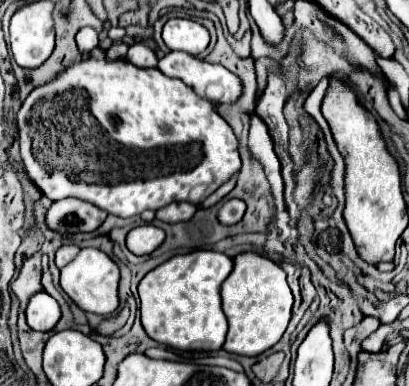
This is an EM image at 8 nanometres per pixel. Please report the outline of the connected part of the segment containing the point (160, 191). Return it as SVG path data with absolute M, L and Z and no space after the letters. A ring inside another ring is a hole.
M89 56L89 58L83 58L83 60L67 66L57 78L53 78L51 82L43 84L43 86L37 86L35 90L29 92L29 96L25 98L25 102L21 104L21 108L17 112L17 128L19 128L19 148L21 148L21 160L25 164L25 172L27 172L29 180L43 192L43 196L47 196L53 202L63 200L67 196L79 198L79 200L95 204L97 208L105 210L107 214L121 216L121 218L139 216L143 210L159 210L171 202L191 202L191 204L199 206L209 194L213 194L221 184L225 184L233 174L237 174L241 170L241 158L239 158L237 138L233 134L233 128L217 114L217 110L211 102L207 102L205 98L199 98L191 90L191 86L187 86L185 82L167 78L157 68L131 66L131 62L127 62L127 60L107 60L107 58L97 60L97 58ZM105 136L109 136L109 140L117 142L123 148L105 148Z

